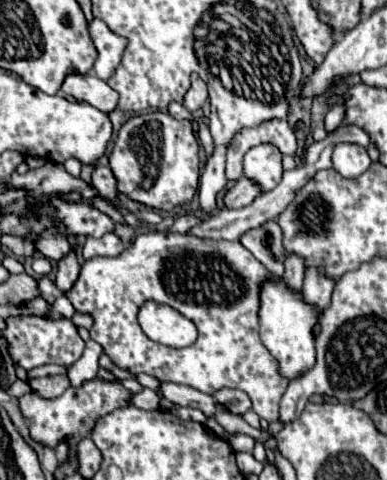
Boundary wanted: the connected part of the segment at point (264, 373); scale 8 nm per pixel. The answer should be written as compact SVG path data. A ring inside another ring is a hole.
M153 231L139 235L133 245L117 257L95 257L85 261L79 281L69 293L65 293L65 297L69 297L79 313L93 315L95 323L91 327L91 339L103 347L119 369L125 369L131 375L149 373L159 381L189 385L209 395L215 395L223 387L241 389L251 397L253 411L261 419L273 423L279 421L279 403L289 381L281 375L277 359L269 355L269 349L259 337L259 287L269 277L273 275L241 245L241 241L215 241L193 235L173 235L171 231ZM147 299L171 305L185 313L199 331L197 341L183 349L151 341L137 323L137 309Z

